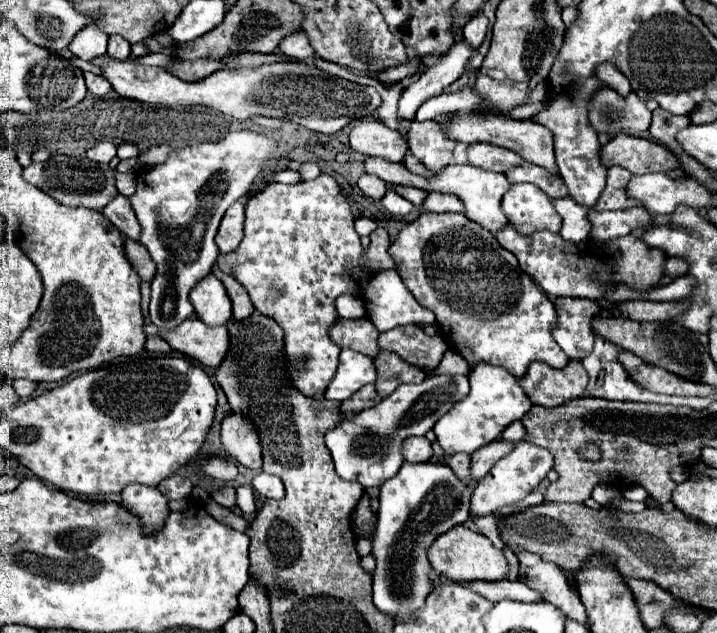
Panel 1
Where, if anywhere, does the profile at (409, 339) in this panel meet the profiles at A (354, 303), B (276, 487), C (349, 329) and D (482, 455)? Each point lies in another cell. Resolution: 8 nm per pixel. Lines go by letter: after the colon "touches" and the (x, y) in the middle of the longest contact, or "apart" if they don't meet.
A: apart
B: apart
C: touches (377, 342)
D: apart

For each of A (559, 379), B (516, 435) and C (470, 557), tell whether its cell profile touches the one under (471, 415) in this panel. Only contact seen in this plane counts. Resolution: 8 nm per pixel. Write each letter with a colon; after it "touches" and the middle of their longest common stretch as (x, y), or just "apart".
A: touches (524, 392)
B: touches (508, 425)
C: apart

